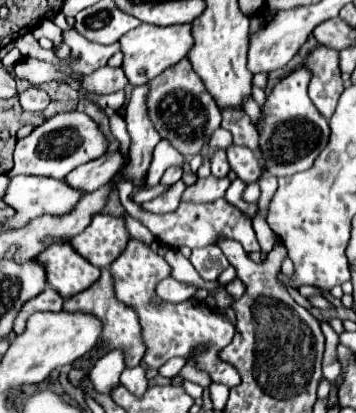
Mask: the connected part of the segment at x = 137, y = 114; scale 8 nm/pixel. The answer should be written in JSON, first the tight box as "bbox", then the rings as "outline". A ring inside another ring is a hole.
{"bbox":[124,84,160,188],"outline":[[[146,84],[136,86],[130,94],[130,102],[126,106],[126,124],[132,138],[130,146],[130,164],[124,170],[126,176],[134,178],[134,186],[140,188],[146,180],[146,172],[152,160],[152,150],[160,142],[158,130],[150,124],[150,116],[146,112]]]}

